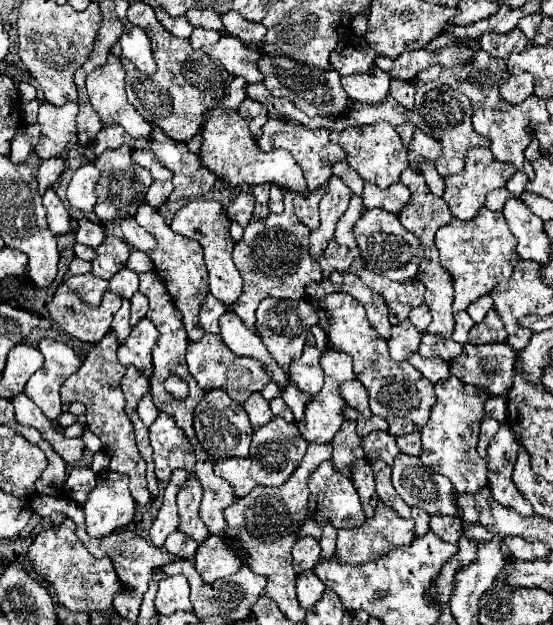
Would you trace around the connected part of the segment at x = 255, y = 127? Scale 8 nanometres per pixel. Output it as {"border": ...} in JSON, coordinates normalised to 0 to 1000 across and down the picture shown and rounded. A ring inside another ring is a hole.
{"border":[[[445,157],[445,160],[434,166],[430,182],[448,195],[456,218],[467,224],[467,218],[474,218],[474,202],[477,202],[477,195],[485,192],[481,170],[474,170],[474,166],[467,166],[467,163]]]}

